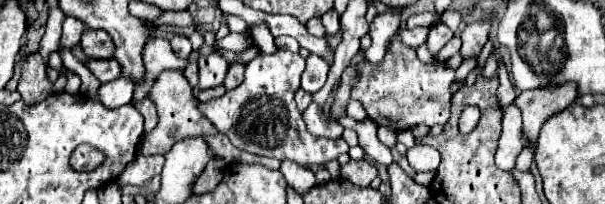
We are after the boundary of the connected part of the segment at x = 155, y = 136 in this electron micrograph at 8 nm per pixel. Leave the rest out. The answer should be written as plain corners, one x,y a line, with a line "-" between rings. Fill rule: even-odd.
162,71
152,89
150,89
150,95
152,103
156,105
158,109
158,127
150,133
146,133
140,141
140,147
138,147
138,155
158,155
158,153
166,153
176,141
182,141
182,139
188,139
188,137
204,137
210,145
210,151
216,155
216,157
222,157
224,161
228,163
262,163
270,169
280,169
280,161
278,159
268,159
268,157
258,157
258,155
250,155
246,151
240,151
236,147
232,147
230,139
220,133
208,119
204,119
204,115
200,115
200,111
196,111
196,99
194,99
194,91
190,87
190,83
186,81
186,77
182,75
182,71

